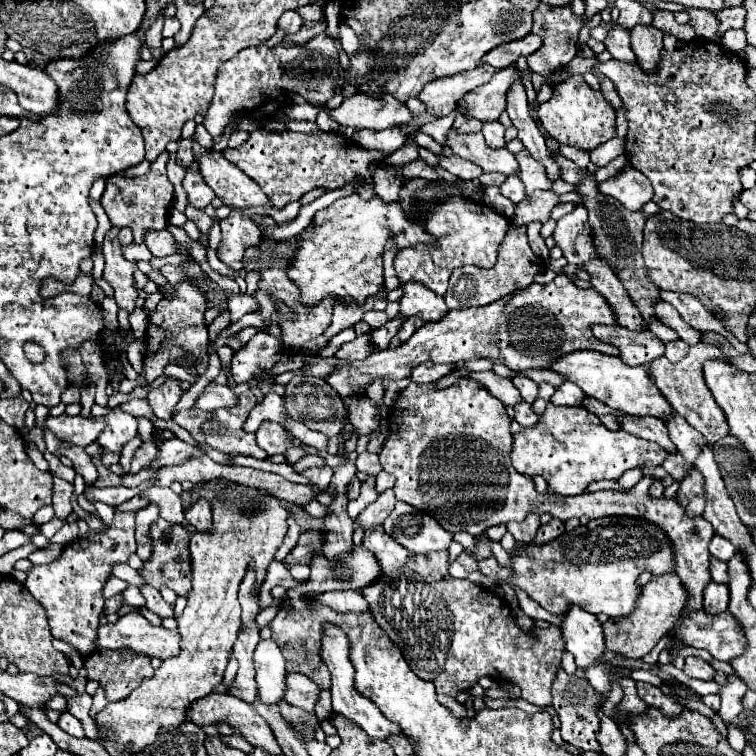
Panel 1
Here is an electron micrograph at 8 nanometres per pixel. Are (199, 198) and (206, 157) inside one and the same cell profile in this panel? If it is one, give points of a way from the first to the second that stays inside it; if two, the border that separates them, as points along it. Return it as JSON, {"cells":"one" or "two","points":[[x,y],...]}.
{"cells":"two","points":[[201,177],[204,179],[204,182],[206,182],[206,184],[208,184],[208,186],[212,188],[215,196]]}

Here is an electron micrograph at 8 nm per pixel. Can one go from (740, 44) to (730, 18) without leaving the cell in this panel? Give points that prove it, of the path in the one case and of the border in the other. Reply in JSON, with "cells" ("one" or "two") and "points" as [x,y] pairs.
{"cells":"two","points":[[719,41],[720,39],[722,39],[726,32],[729,32],[729,30],[743,28]]}

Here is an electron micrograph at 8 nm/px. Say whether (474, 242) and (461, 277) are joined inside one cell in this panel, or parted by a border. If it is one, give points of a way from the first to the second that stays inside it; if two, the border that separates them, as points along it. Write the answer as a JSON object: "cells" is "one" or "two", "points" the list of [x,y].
{"cells":"two","points":[[443,296],[447,292],[450,276],[456,268],[472,265],[490,269],[496,265],[501,243],[511,227]]}

